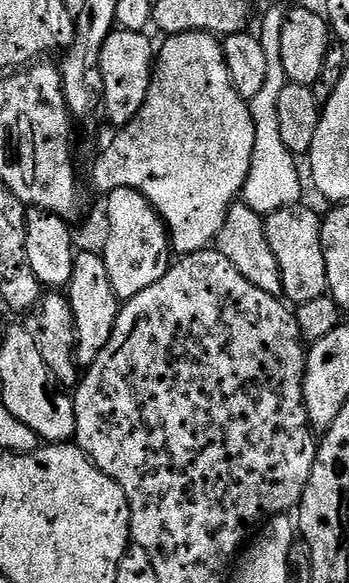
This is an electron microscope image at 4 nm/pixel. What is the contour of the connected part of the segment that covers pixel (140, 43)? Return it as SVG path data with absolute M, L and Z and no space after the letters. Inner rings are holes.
M114 30L101 53L99 72L105 81L103 110L108 110L108 119L117 123L117 128L127 127L128 122L144 108L148 90L152 88L154 74L154 47L149 36L142 31Z

